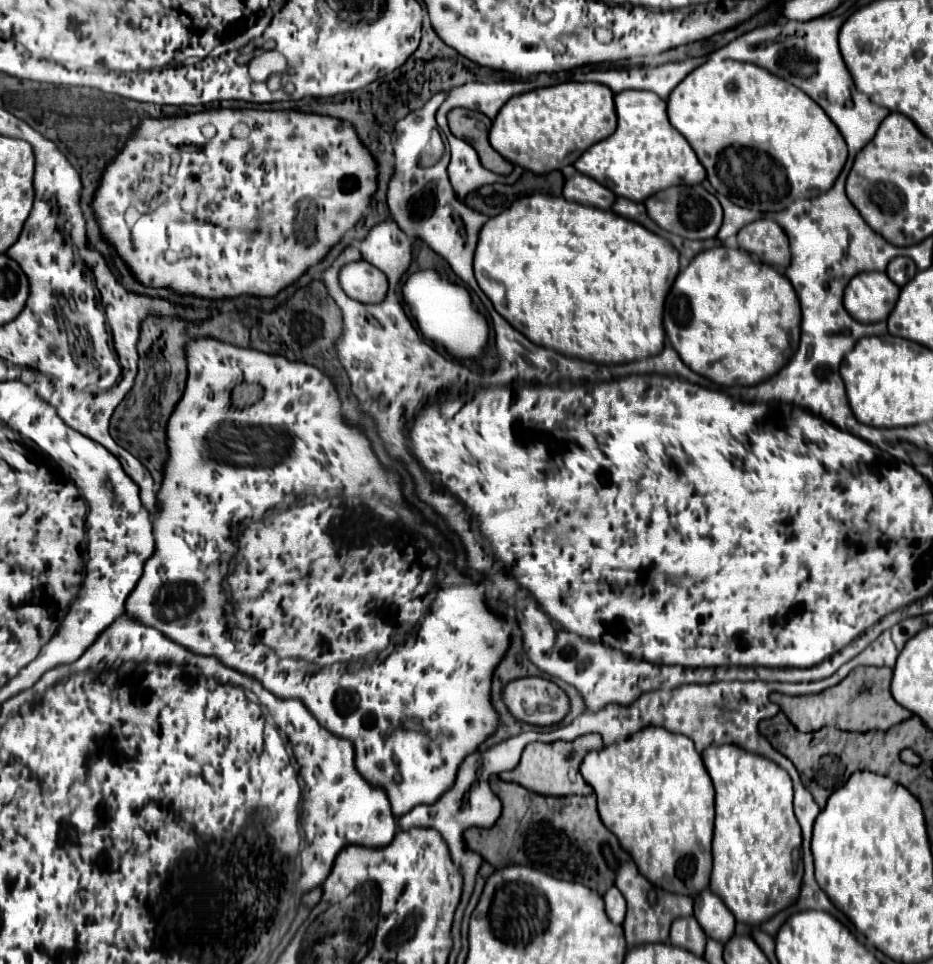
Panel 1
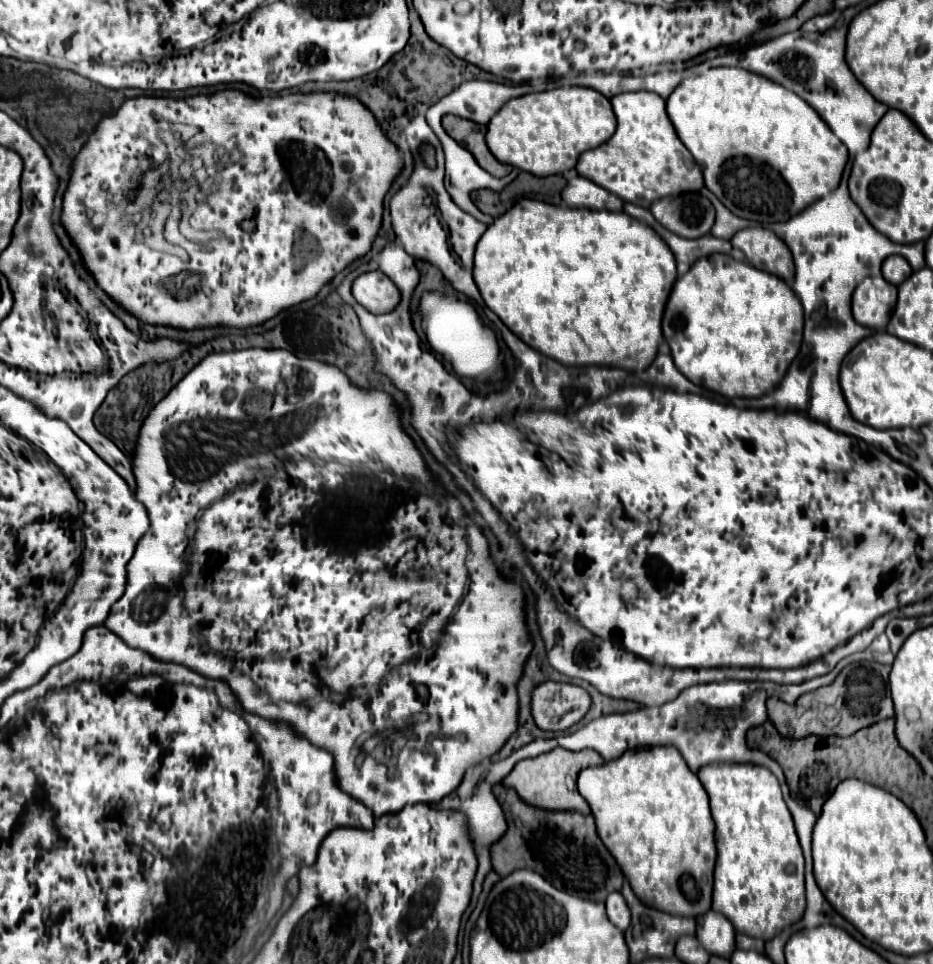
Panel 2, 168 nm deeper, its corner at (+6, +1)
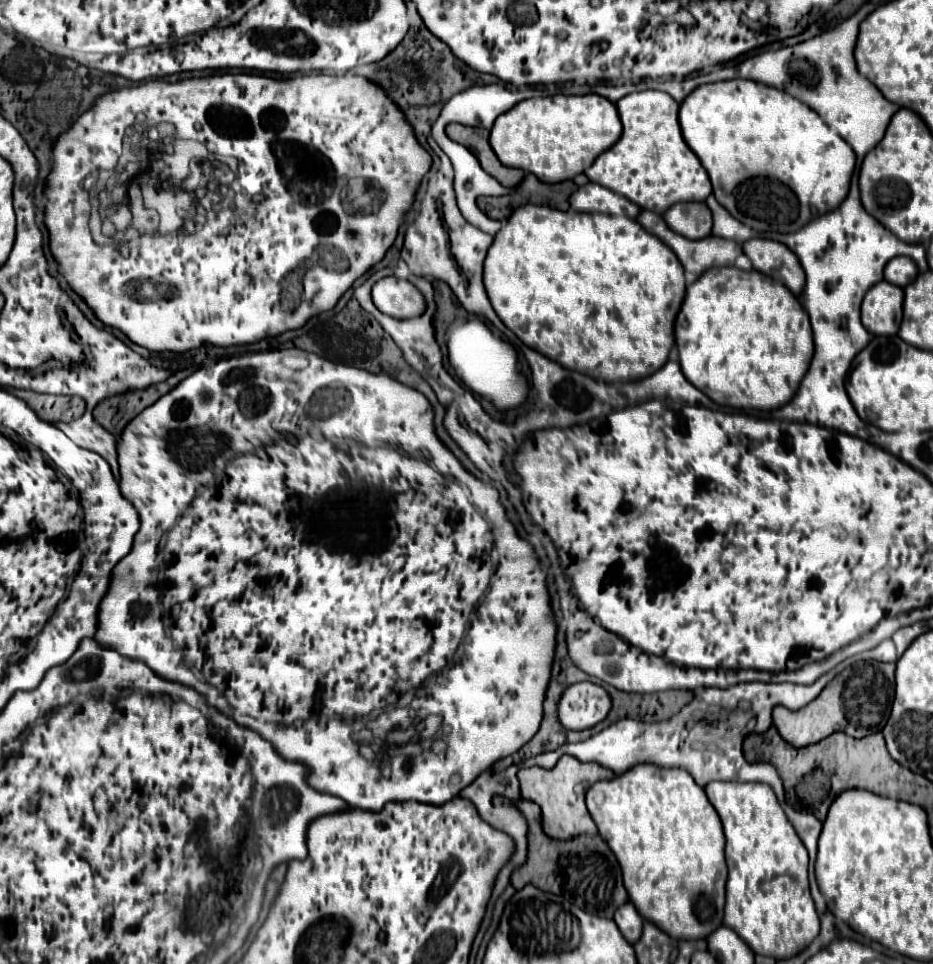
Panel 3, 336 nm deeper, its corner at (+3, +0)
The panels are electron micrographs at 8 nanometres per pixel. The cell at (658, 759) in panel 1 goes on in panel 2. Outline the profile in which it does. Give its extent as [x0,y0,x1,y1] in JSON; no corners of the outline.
[578,747,716,917]

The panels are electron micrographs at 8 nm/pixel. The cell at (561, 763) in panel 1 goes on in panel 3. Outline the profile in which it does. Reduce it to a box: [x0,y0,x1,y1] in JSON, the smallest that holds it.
[517,756,615,838]

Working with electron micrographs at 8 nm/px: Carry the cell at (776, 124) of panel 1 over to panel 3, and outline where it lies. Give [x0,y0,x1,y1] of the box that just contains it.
[679,78,855,232]

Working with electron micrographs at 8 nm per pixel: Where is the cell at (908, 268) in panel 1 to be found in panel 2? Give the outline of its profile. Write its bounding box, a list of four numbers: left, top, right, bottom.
[882,255,912,285]

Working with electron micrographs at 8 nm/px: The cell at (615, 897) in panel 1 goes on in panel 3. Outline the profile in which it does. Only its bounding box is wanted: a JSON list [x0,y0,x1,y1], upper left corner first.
[615,902,643,944]

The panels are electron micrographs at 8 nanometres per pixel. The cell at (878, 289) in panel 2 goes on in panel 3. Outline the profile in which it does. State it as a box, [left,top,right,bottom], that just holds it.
[861,280,903,336]

